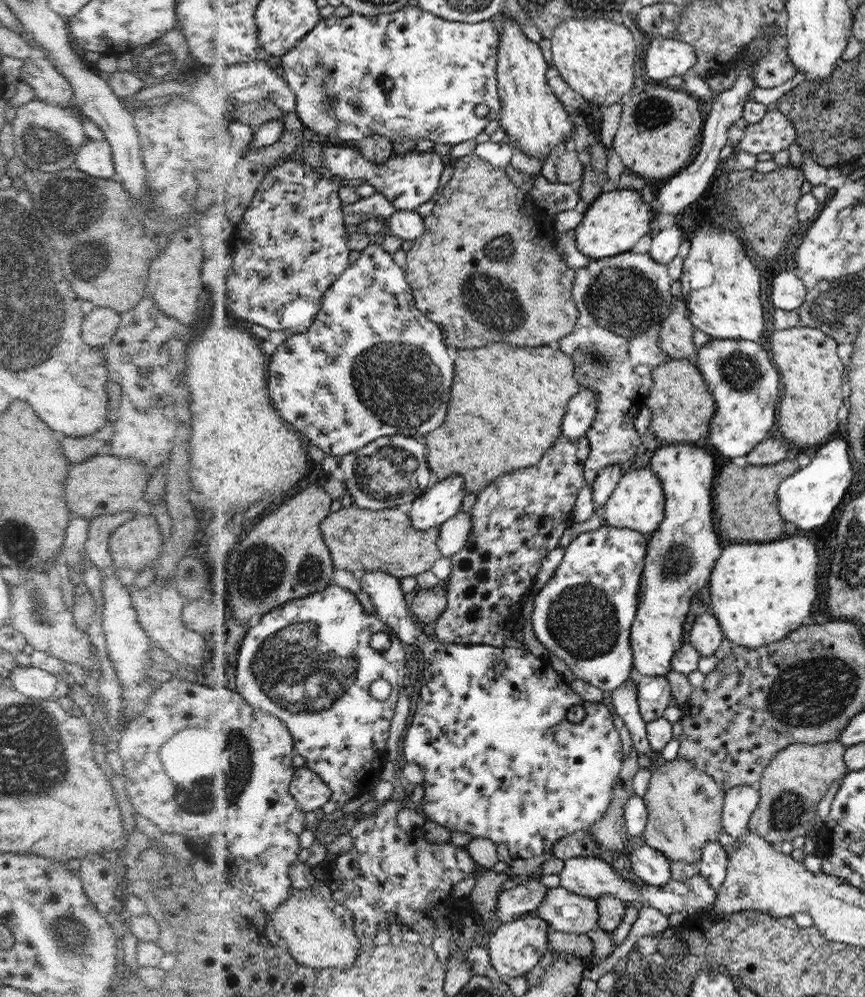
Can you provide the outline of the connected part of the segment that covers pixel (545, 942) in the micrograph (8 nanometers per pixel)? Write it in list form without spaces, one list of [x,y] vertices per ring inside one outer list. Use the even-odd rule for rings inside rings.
[[[530,913],[522,914],[512,922],[495,925],[490,936],[489,956],[494,956],[494,970],[510,981],[516,976],[522,976],[540,962],[542,955],[549,951],[549,924],[543,919],[530,916]]]

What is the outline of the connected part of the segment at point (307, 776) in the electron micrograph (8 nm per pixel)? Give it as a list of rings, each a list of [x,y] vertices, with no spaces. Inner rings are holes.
[[[307,766],[297,770],[297,776],[291,784],[291,791],[297,797],[304,812],[323,809],[333,797],[330,785],[318,772]]]

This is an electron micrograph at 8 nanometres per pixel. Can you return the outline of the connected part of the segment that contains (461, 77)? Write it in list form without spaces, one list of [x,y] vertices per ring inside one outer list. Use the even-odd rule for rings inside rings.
[[[420,4],[417,7],[406,5],[399,11],[380,16],[366,16],[353,13],[347,17],[333,15],[332,17],[322,19],[321,22],[318,23],[318,26],[298,43],[296,48],[293,48],[292,51],[281,58],[281,61],[282,64],[284,64],[284,75],[297,94],[296,111],[307,126],[309,133],[324,136],[328,141],[338,141],[355,146],[359,146],[364,139],[373,134],[383,134],[394,144],[400,142],[400,140],[410,140],[410,142],[417,144],[422,138],[425,138],[433,141],[435,145],[458,146],[458,144],[462,144],[462,142],[476,139],[478,134],[480,134],[492,120],[500,118],[501,99],[497,76],[499,44],[501,44],[501,34],[498,34],[498,30],[496,30],[496,26],[494,26],[494,18],[482,20],[482,22],[477,23],[448,20],[446,17],[428,12],[426,9],[423,9]],[[478,104],[486,104],[486,106],[489,106],[490,113],[484,117],[474,115],[474,108],[476,108]]]

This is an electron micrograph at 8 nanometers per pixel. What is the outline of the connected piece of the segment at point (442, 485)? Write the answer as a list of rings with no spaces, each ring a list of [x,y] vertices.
[[[462,476],[436,480],[421,498],[413,502],[411,517],[418,530],[430,530],[452,520],[462,511],[464,500]]]

